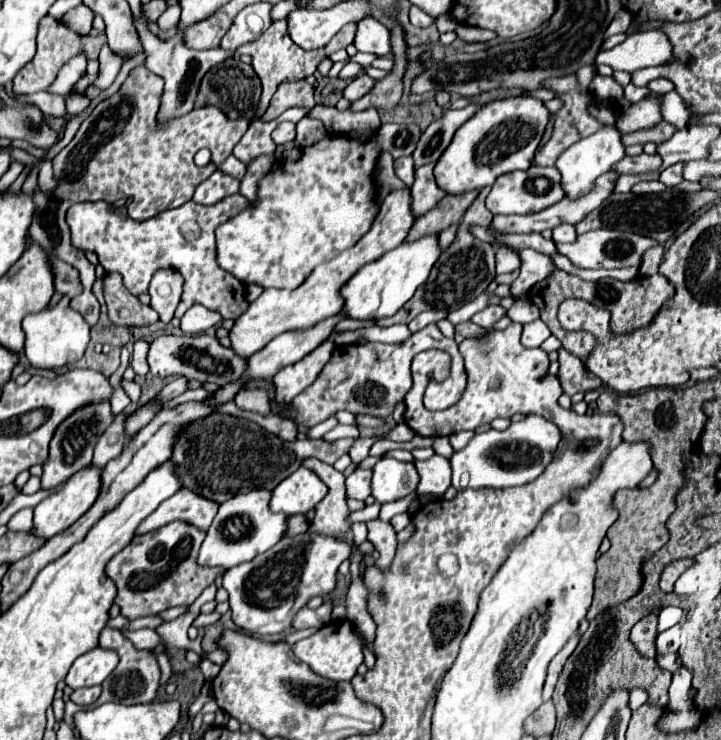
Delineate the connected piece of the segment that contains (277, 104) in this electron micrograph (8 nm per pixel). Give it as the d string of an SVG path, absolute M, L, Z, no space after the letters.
M284 81L272 97L262 119L272 121L290 107L314 107L314 87L306 81Z

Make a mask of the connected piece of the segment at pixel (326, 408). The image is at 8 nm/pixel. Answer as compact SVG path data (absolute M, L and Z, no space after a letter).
M434 323L424 327L422 331L414 333L410 339L406 339L400 345L384 345L384 343L352 343L336 347L330 361L318 375L318 379L302 391L298 397L292 399L290 407L286 409L286 415L296 423L304 427L314 427L328 417L334 417L336 411L350 411L354 415L374 415L374 417L390 417L398 403L404 401L406 393L412 387L410 377L410 363L412 357L424 349L442 349L450 353L452 357L452 369L450 375L462 375L462 393L466 391L466 369L462 355L458 351L458 345L454 339L444 337Z

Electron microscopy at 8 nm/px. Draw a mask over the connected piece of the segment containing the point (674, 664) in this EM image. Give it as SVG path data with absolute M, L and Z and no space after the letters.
M666 655L666 657L656 657L656 661L658 661L658 665L662 667L662 669L666 669L666 671L676 671L678 667L680 667L680 659L678 659L678 655Z

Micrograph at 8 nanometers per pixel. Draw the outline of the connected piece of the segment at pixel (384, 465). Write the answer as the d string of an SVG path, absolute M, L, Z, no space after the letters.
M392 457L380 459L372 471L372 495L378 503L396 501L412 493L420 483L414 463L404 463Z

